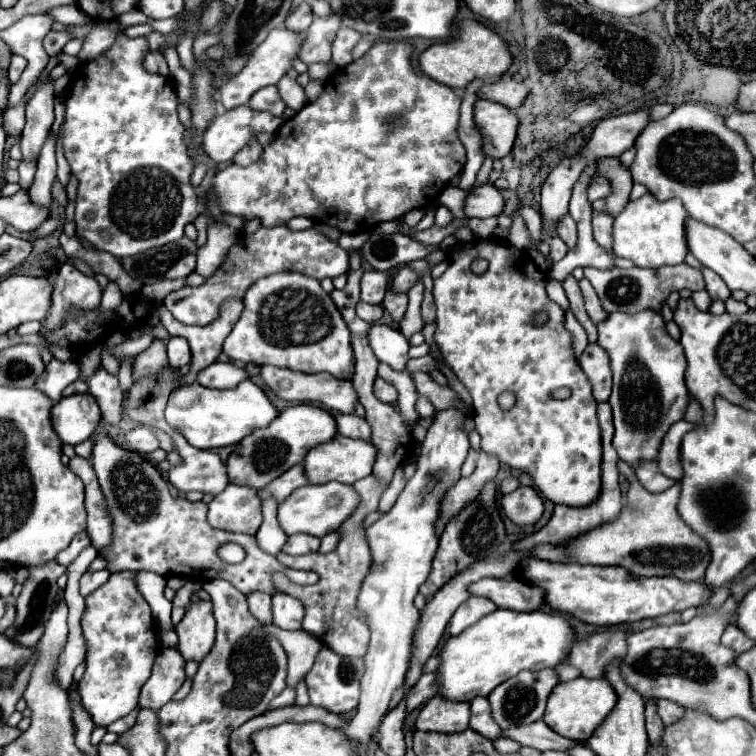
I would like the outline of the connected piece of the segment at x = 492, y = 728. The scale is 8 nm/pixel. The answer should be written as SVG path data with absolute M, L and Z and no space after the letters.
M476 696L470 700L470 728L496 740L500 736L500 726L494 722L490 712L490 702L484 696Z

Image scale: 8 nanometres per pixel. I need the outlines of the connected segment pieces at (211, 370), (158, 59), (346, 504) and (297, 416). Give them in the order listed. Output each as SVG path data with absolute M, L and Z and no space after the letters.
M214 362L198 372L196 382L206 388L234 388L240 380L246 378L248 374L232 362Z
M150 52L148 58L146 58L146 68L148 68L150 72L168 76L168 64L166 64L166 58L164 58L162 52Z
M328 482L322 486L304 486L298 488L296 492L292 492L292 496L288 500L284 500L284 504L278 506L278 520L280 520L280 528L286 534L298 534L298 532L306 532L312 536L326 536L334 530L340 528L340 524L352 516L352 512L358 508L360 504L360 496L354 490L354 486L350 484L342 484L342 482Z
M298 404L290 406L268 426L252 432L246 436L236 450L228 458L228 476L232 484L240 486L252 486L252 488L264 488L264 484L272 482L276 476L284 474L296 464L302 464L304 456L310 448L324 444L336 436L336 420L334 416L314 404Z

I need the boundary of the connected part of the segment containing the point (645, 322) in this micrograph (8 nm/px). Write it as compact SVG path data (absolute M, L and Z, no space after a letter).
M642 310L636 314L612 312L600 322L598 330L600 346L608 352L614 374L614 386L608 398L616 428L612 444L620 460L634 468L640 460L656 460L656 448L660 448L664 432L684 416L688 404L688 388L684 388L684 352L680 342L670 338L656 310Z

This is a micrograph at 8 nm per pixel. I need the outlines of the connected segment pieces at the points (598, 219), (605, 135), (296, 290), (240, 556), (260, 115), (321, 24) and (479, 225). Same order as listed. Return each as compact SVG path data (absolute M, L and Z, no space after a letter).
M606 212L592 214L594 238L602 248L608 248L608 250L612 250L612 222L614 222L614 216L610 216Z
M638 110L598 122L588 146L582 150L590 162L596 162L602 156L622 156L628 148L634 146L634 140L648 124L648 112Z
M280 272L280 274L260 278L244 294L244 304L246 308L240 320L236 322L234 330L224 342L224 352L232 360L254 362L258 366L272 364L278 368L288 368L304 374L328 372L334 378L344 378L344 380L348 380L354 374L354 356L352 356L352 346L348 344L348 328L336 304L332 304L330 294L322 290L316 278L304 276L300 272Z
M232 542L222 544L216 554L218 554L224 562L228 562L228 564L238 564L238 562L242 562L246 557L245 550L240 545Z
M246 106L216 114L202 136L202 152L216 164L228 162L258 132L274 134L284 120Z
M330 12L328 16L314 16L312 26L306 32L304 48L300 52L300 60L306 64L314 62L330 62L332 54L332 42L336 38L336 32L340 28L340 16L336 12Z
M468 218L468 222L466 222L466 224L470 226L470 230L472 230L478 238L488 238L488 236L496 230L496 226L498 226L496 218L484 218L484 220Z

